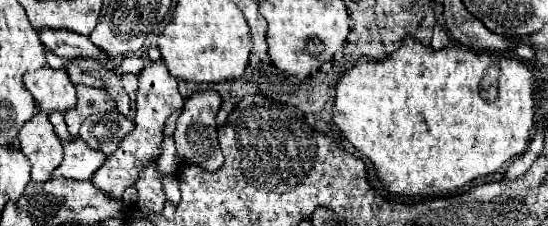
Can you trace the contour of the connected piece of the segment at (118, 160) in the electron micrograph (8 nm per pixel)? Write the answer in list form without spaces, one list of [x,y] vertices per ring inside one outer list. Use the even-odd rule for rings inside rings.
[[[163,60],[151,62],[149,66],[145,66],[139,74],[139,90],[137,90],[137,108],[135,108],[135,130],[129,132],[119,148],[107,156],[107,160],[103,162],[103,166],[95,172],[95,178],[91,178],[91,182],[95,182],[95,186],[99,186],[99,190],[107,190],[107,194],[111,194],[111,198],[121,198],[121,194],[125,192],[125,188],[135,184],[137,174],[141,172],[141,168],[151,160],[159,156],[159,146],[163,140],[163,124],[165,120],[179,108],[183,108],[183,98],[177,90],[177,80],[169,74],[167,66]]]

